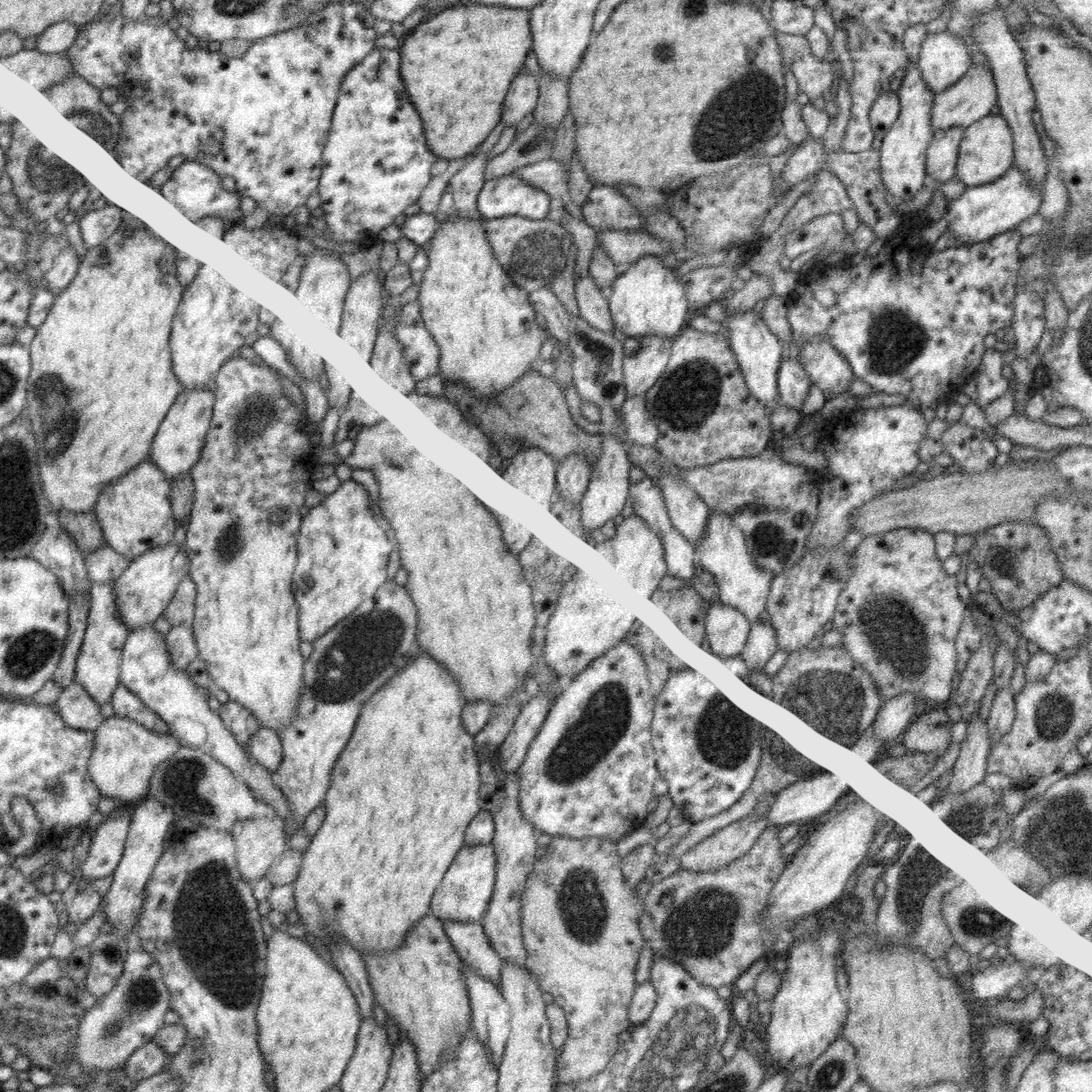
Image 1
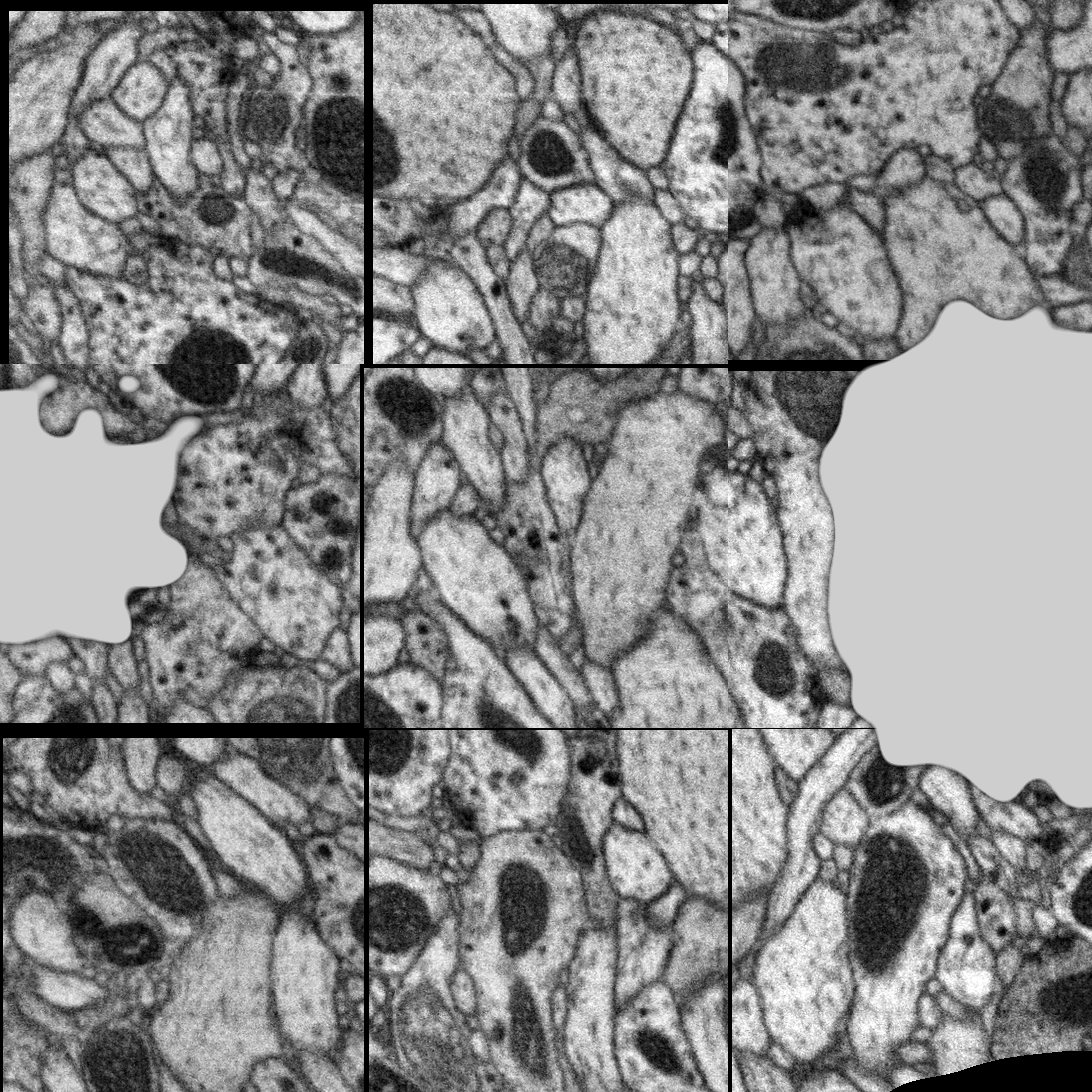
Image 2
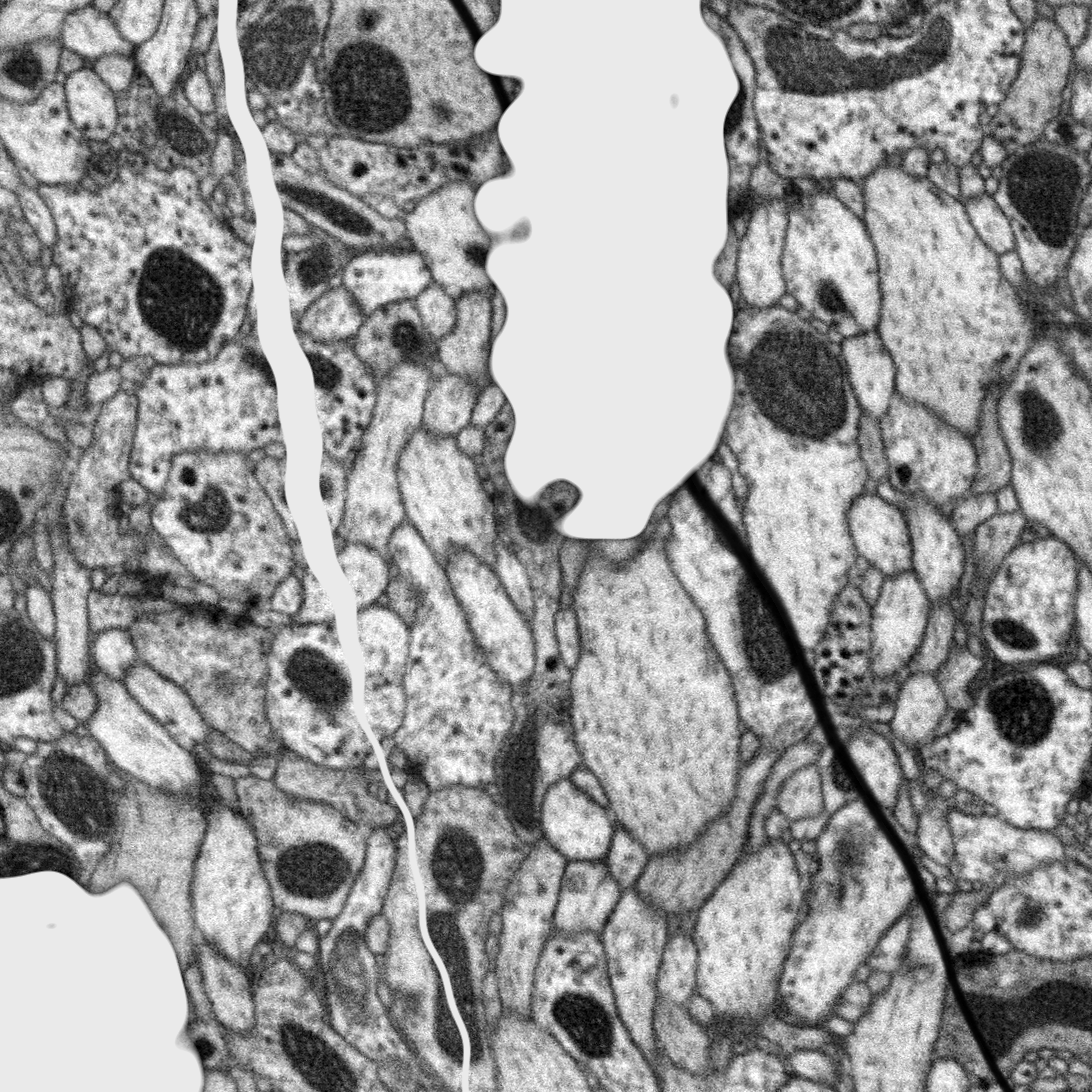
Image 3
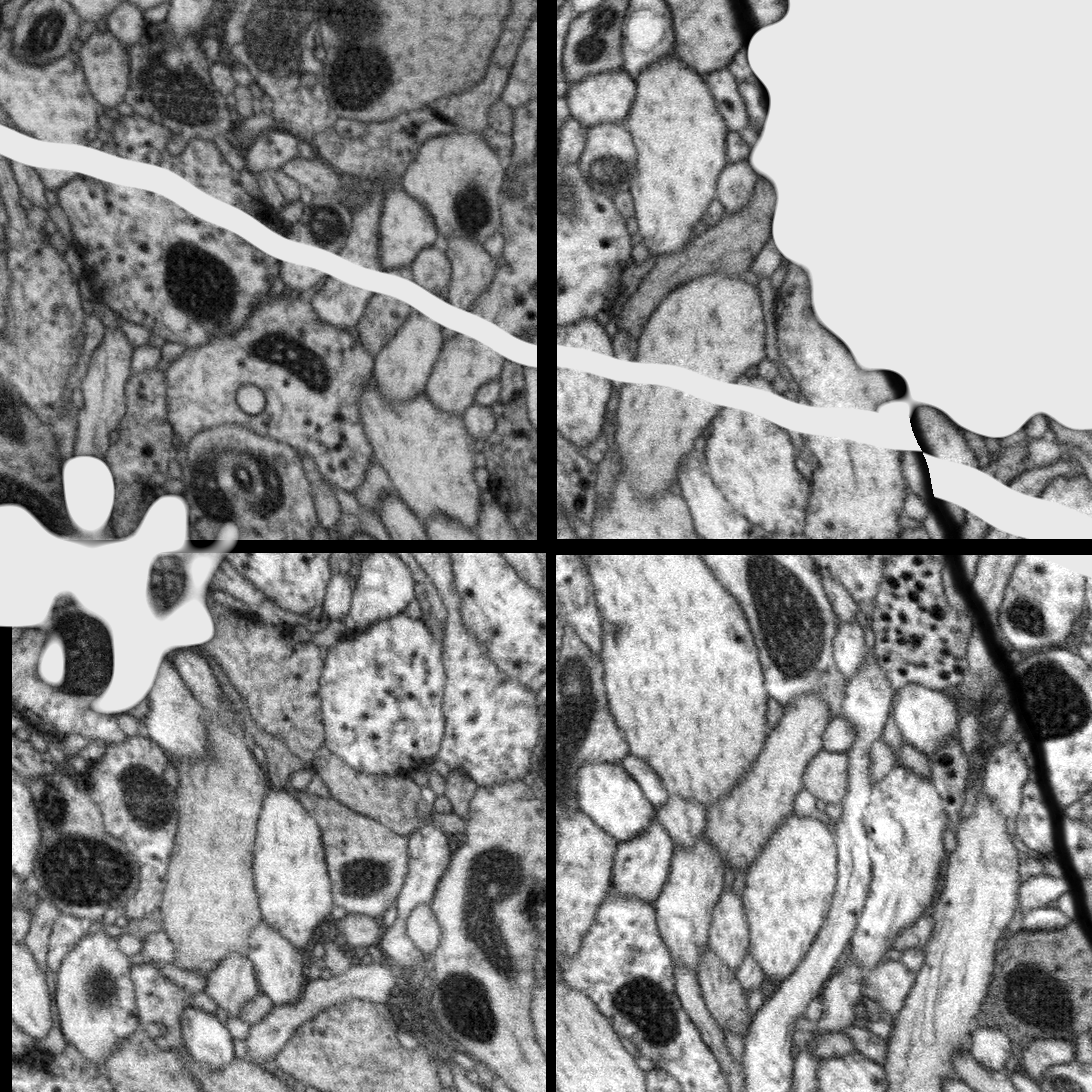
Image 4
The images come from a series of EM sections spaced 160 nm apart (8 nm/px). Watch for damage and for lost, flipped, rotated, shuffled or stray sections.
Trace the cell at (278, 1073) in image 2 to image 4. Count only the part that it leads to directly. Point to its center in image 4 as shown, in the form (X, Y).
(234, 983)

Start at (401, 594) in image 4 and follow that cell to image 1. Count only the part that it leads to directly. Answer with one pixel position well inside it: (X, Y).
(727, 631)

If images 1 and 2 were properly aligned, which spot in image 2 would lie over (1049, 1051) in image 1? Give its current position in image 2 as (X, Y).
(66, 1078)

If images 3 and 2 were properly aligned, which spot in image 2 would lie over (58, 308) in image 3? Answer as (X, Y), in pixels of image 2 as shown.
(80, 369)

